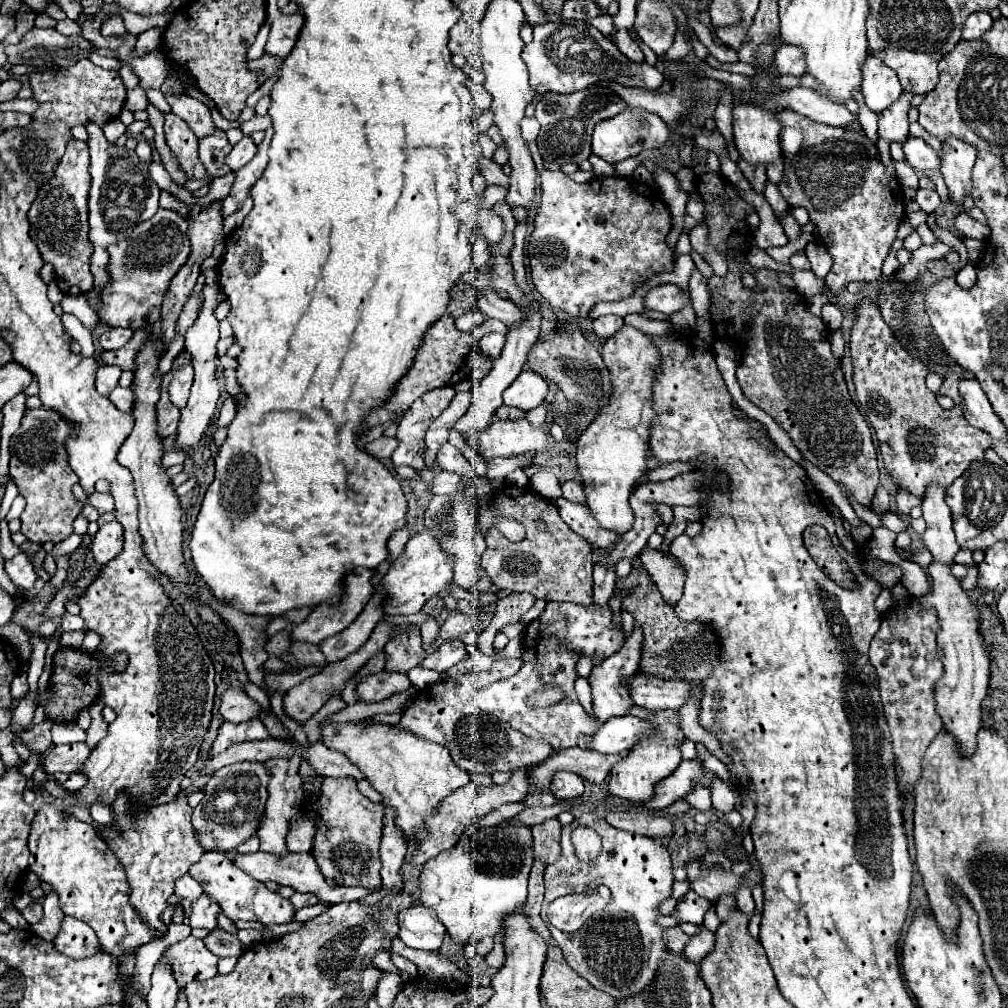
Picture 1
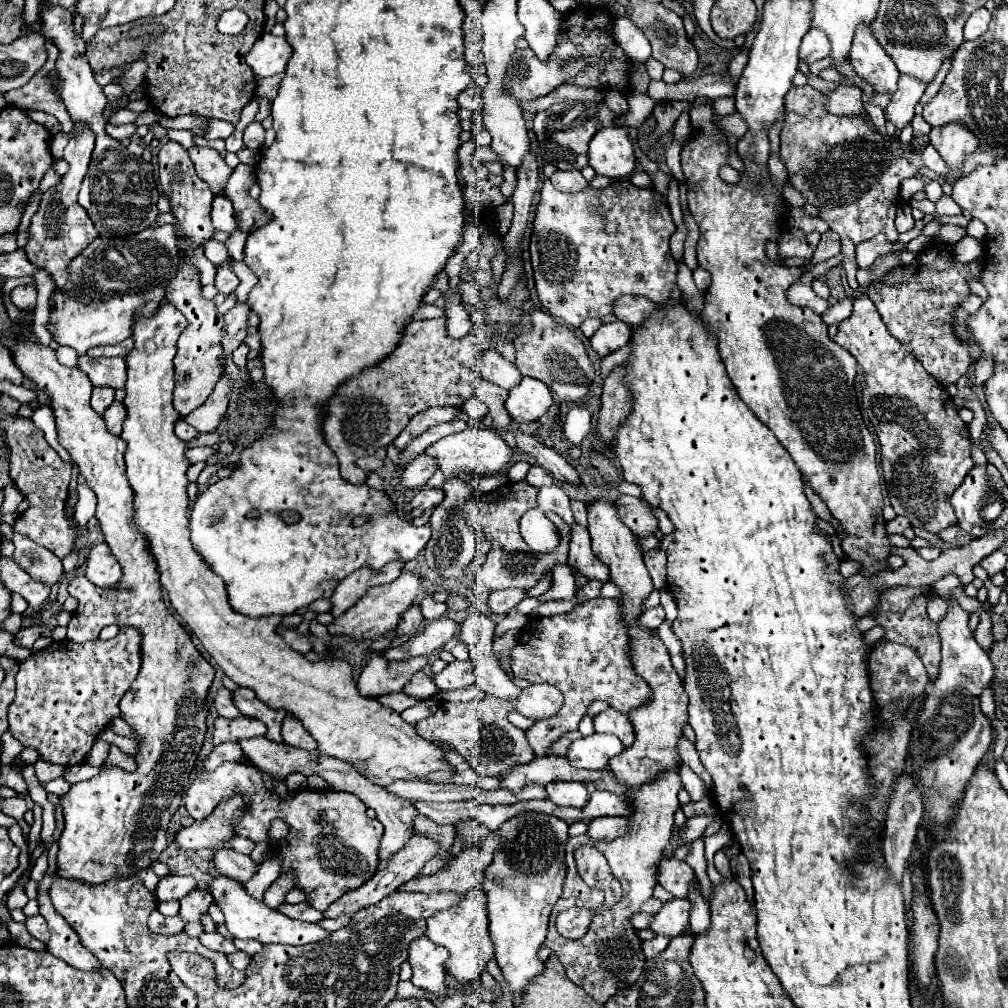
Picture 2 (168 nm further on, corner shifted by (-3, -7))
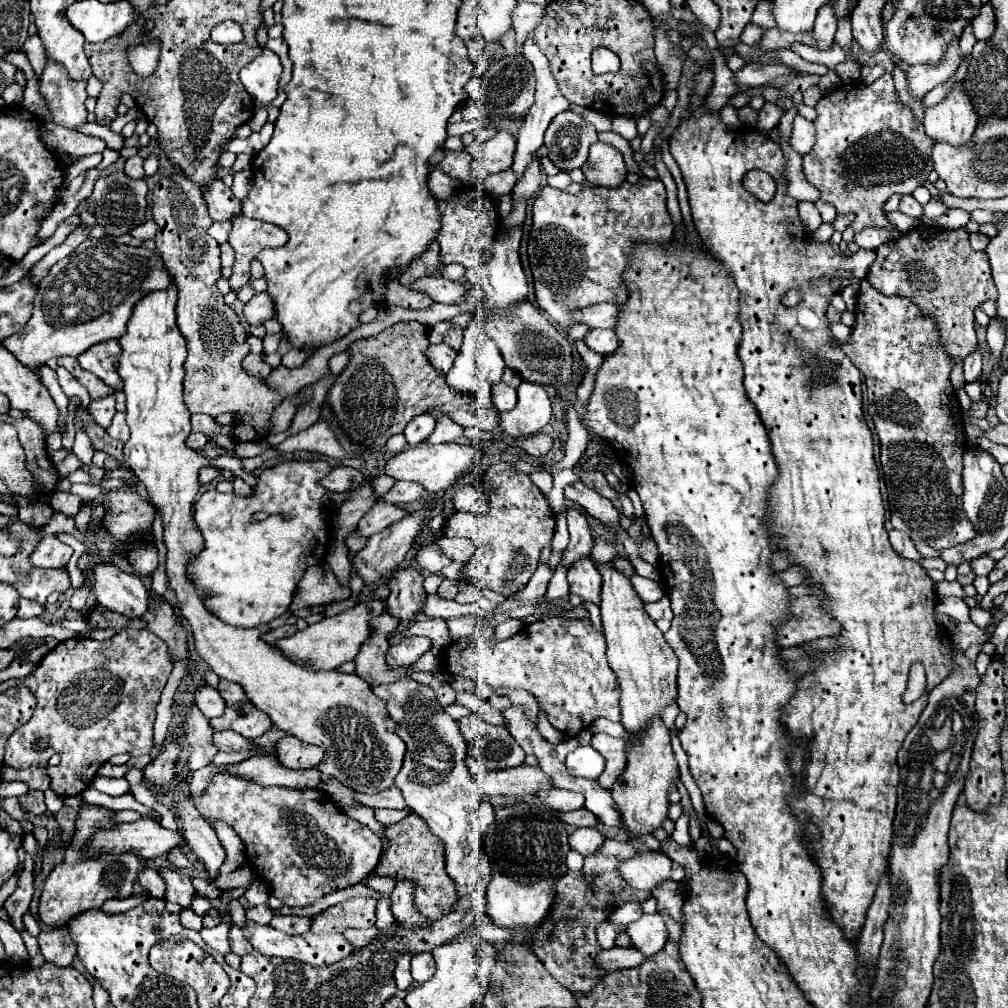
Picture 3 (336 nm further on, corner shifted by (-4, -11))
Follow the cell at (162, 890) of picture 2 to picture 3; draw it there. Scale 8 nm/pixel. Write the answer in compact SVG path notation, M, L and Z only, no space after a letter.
M144 866L140 870L140 876L136 876L136 882L154 898L164 898L164 890L166 890L166 884L164 880L160 878L160 874L148 866Z

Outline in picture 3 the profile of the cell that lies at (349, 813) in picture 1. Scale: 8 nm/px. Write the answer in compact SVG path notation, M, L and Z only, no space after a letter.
M218 772L208 790L200 798L190 800L196 804L204 820L222 820L234 828L244 842L246 860L254 864L258 876L270 884L272 894L286 906L310 906L334 890L360 884L372 874L382 854L380 838L368 826L344 816L332 798L318 788L264 788L236 774Z

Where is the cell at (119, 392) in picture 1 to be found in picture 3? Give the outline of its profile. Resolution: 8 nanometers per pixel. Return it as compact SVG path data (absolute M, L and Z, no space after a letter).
M116 412L116 416L114 416L114 420L112 420L112 424L108 426L108 430L106 430L112 438L116 438L116 440L120 440L120 442L128 442L128 438L130 438L130 430L128 430L128 424L126 424L126 420L124 420L124 414L122 412Z

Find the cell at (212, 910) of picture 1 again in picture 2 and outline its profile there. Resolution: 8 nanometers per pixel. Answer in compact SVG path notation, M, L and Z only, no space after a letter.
M195 888L189 896L181 900L179 916L185 922L201 922L201 918L207 914L211 904L213 904L213 896L201 888Z

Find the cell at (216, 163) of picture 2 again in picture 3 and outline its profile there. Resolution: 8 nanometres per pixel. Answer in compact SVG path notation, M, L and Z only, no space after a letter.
M214 180L208 190L204 190L204 200L214 222L230 222L240 214L240 200L234 198L232 190L224 186L222 180Z

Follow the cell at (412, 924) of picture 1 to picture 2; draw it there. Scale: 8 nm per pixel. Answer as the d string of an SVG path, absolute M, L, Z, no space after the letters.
M421 936L409 946L409 964L413 968L411 982L433 994L445 994L445 960L449 952L431 944L427 936Z

